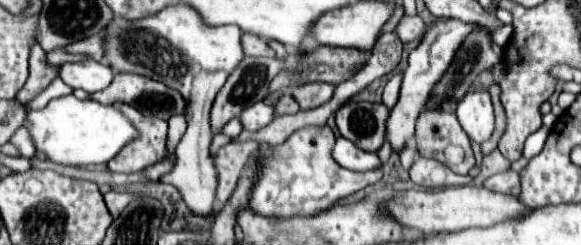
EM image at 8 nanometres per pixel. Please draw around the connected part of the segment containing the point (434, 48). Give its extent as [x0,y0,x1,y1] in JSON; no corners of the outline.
[387,19,487,153]

